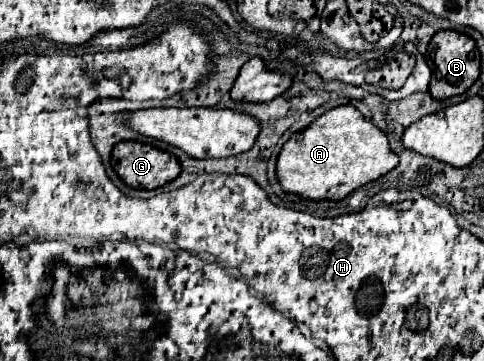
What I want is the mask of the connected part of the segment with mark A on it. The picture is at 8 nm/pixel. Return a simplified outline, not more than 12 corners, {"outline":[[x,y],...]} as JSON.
{"outline":[[353,106],[295,132],[277,156],[287,194],[343,200],[397,166]]}

